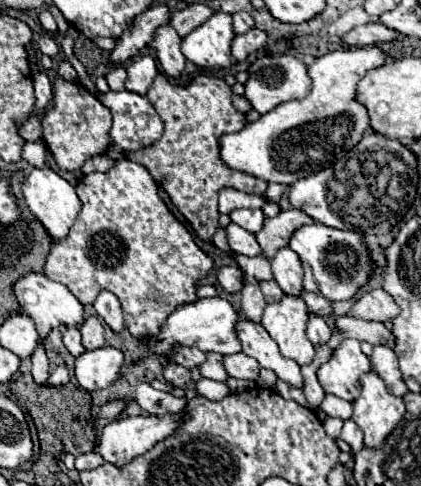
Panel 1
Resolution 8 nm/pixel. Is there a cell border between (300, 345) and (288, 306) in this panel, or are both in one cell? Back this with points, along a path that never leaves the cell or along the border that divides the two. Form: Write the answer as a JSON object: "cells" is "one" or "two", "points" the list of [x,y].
{"cells":"one","points":[[297,325]]}

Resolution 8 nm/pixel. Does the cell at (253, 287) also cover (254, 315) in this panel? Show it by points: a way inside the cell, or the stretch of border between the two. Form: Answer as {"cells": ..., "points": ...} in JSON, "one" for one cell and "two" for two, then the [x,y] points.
{"cells":"one","points":[[248,298]]}

